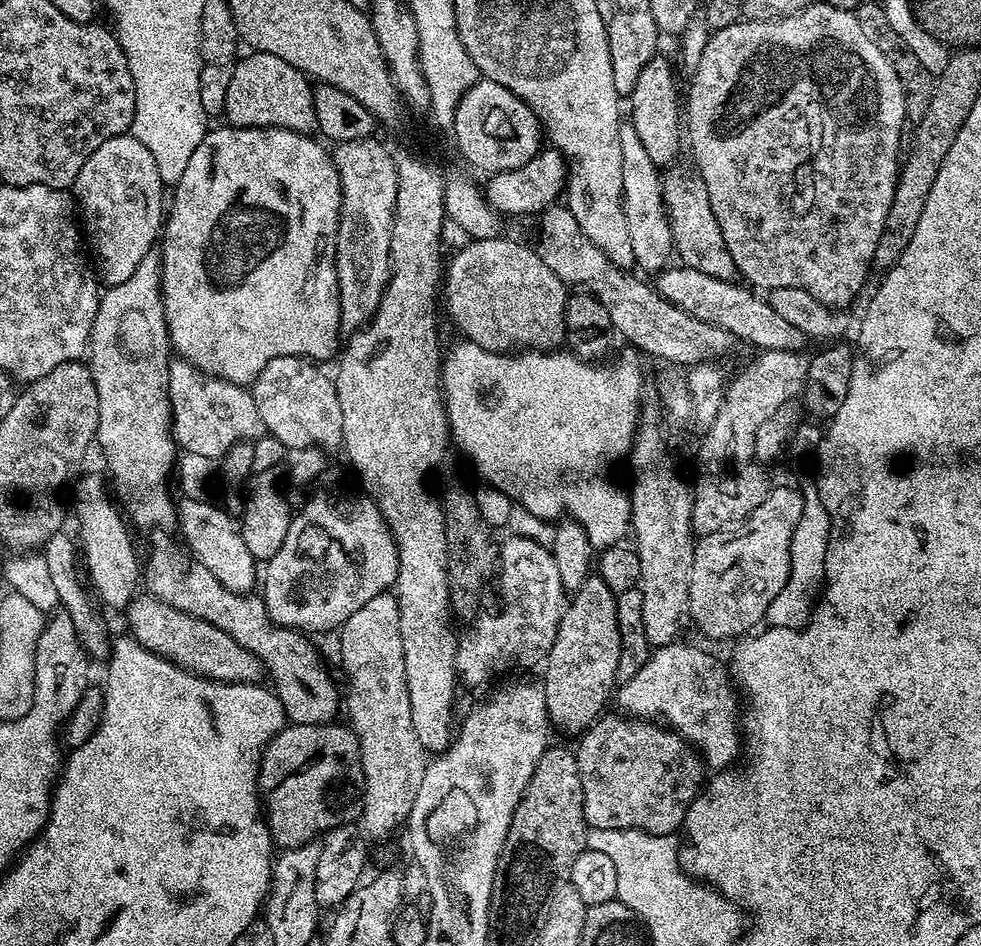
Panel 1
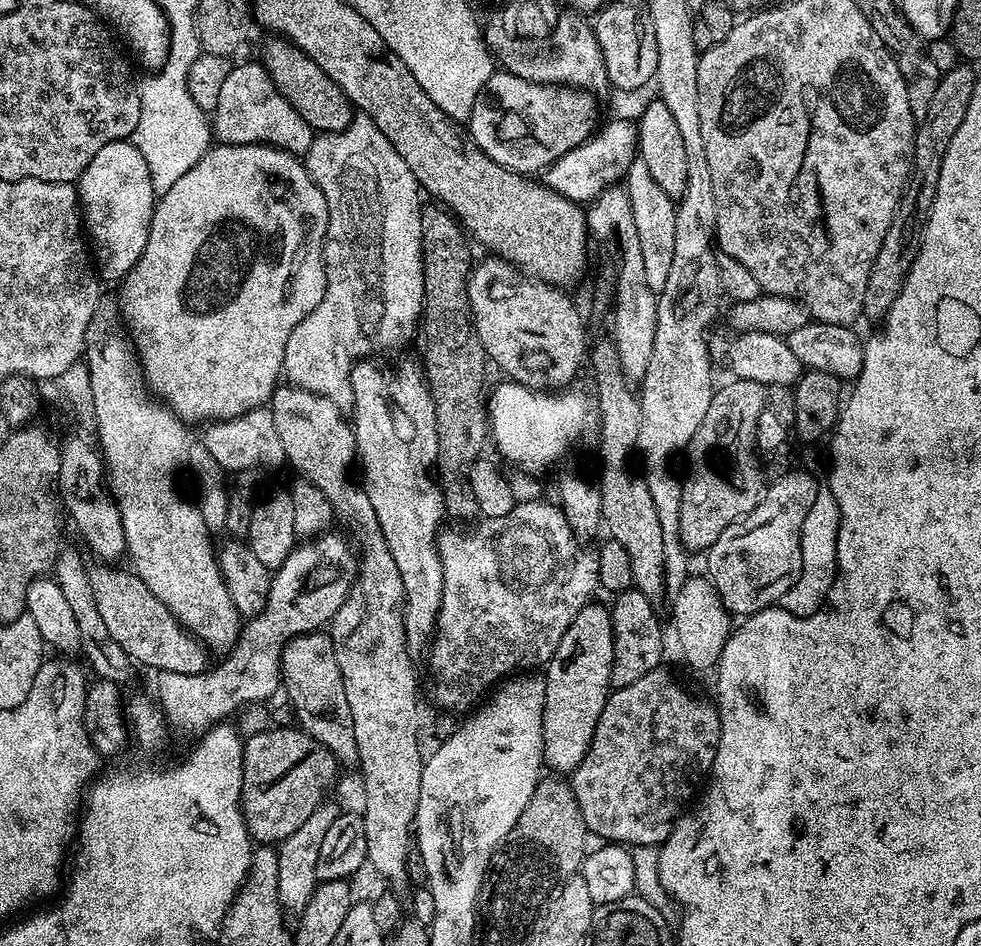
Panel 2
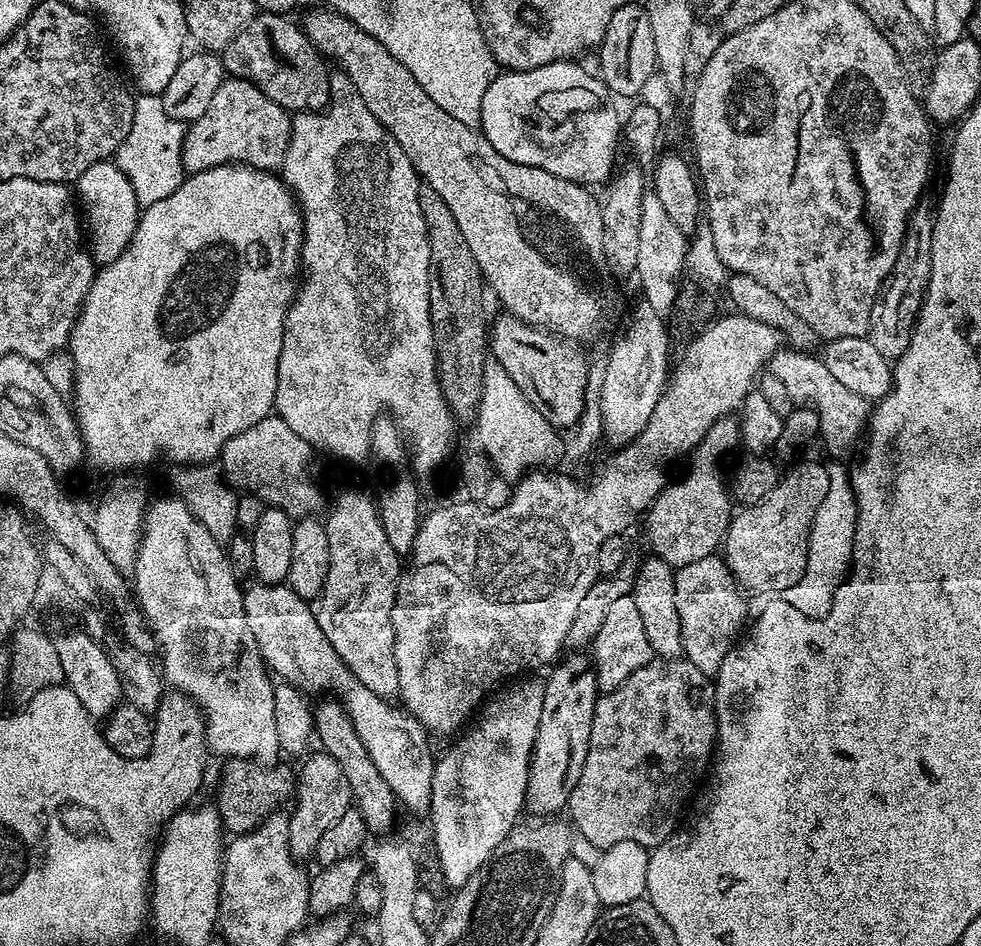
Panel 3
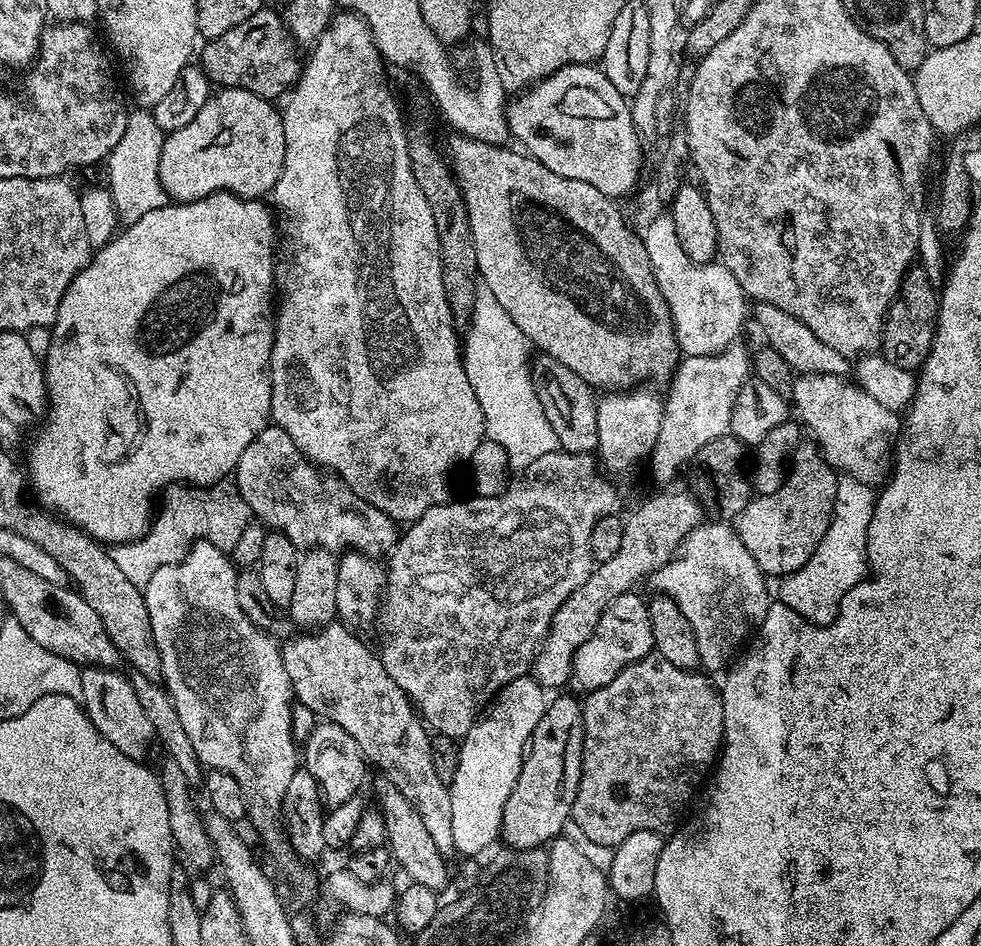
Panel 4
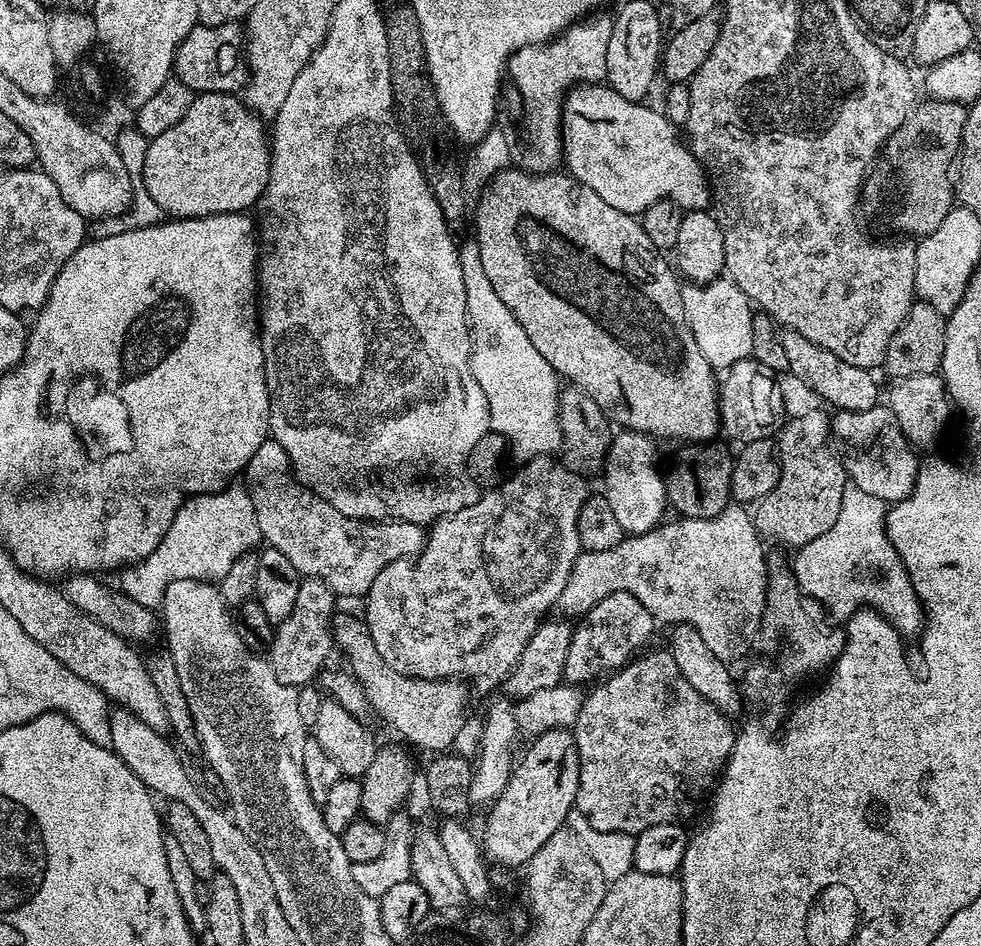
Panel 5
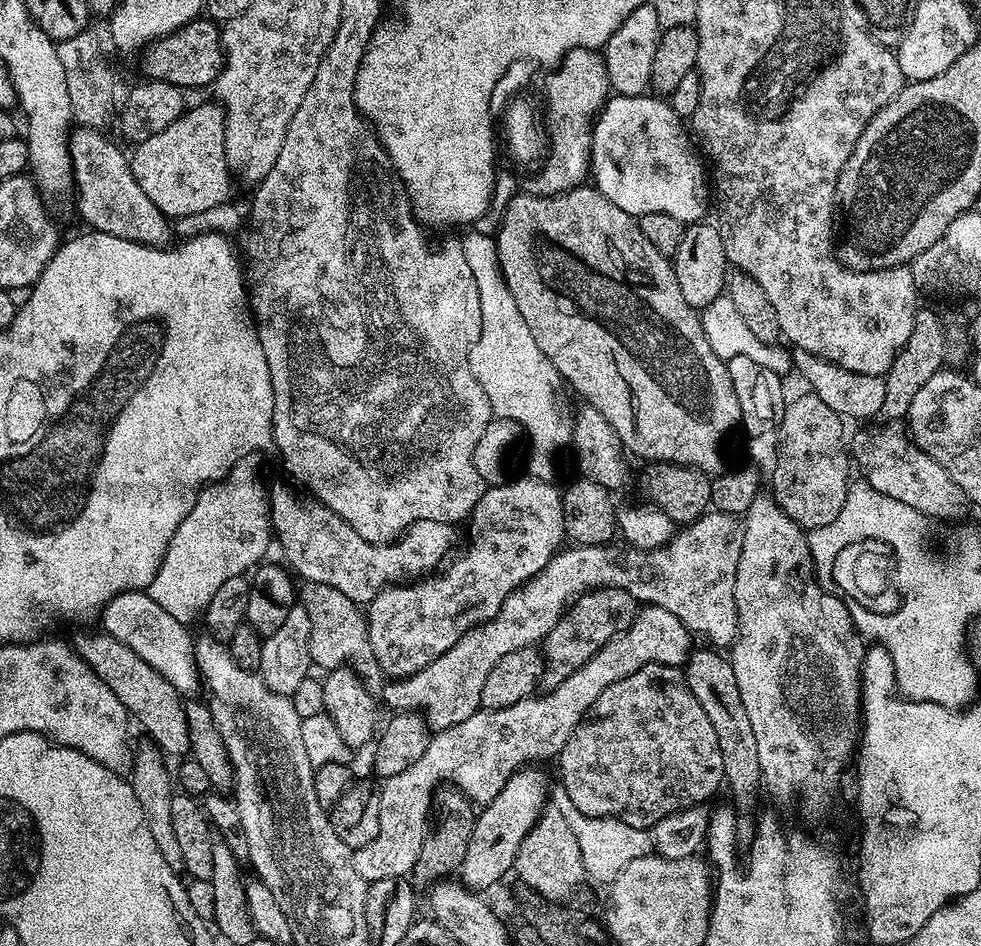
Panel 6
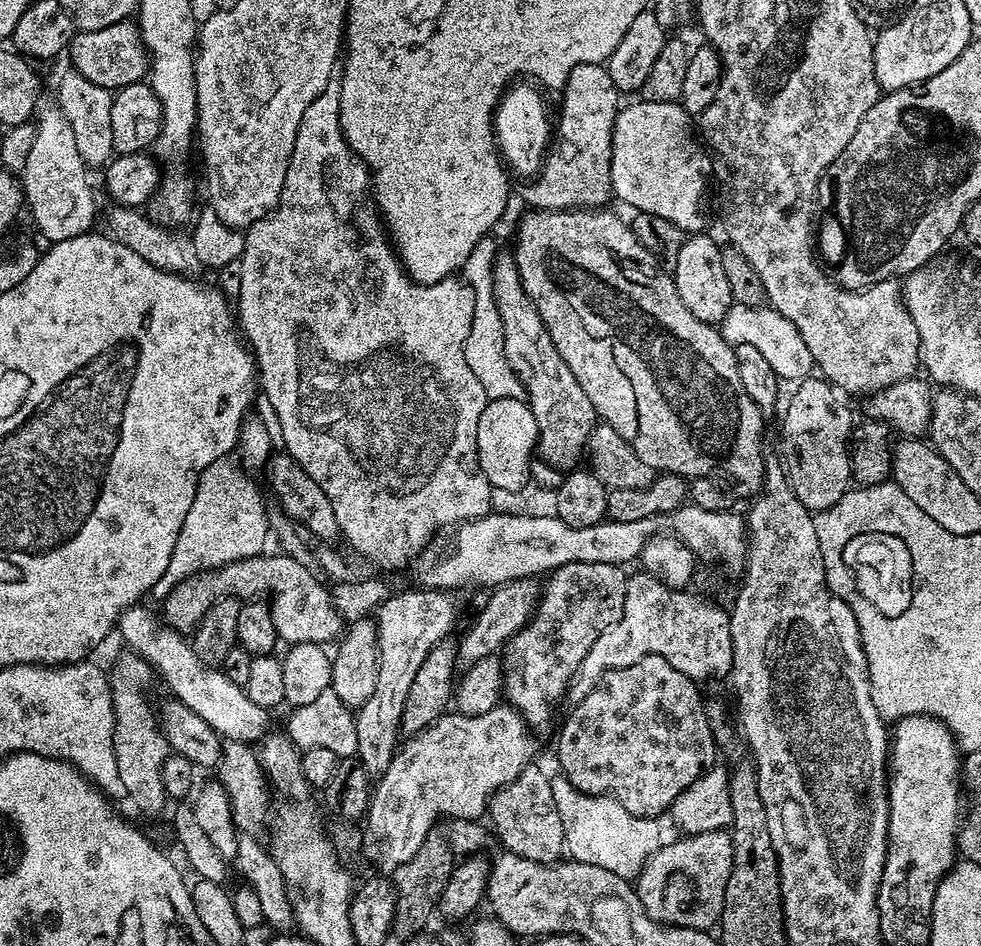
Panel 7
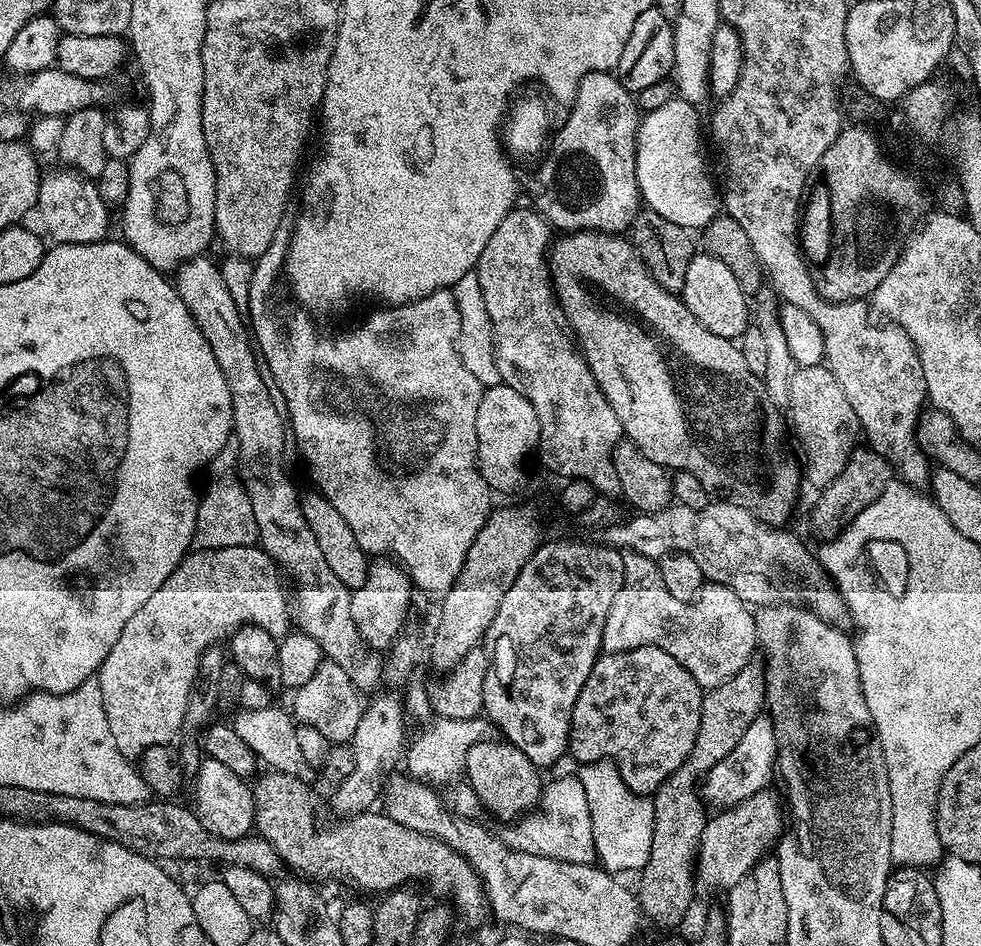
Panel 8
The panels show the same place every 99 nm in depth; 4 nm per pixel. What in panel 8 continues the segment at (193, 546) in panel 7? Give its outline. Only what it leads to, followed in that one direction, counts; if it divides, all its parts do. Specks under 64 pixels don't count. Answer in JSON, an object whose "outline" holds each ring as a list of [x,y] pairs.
{"outline":[[[235,443],[225,444],[222,450],[207,465],[208,485],[203,485],[198,514],[196,515],[196,534],[194,544],[197,549],[225,548],[226,546],[246,546],[256,544],[258,533],[254,511],[244,482],[237,472]]]}

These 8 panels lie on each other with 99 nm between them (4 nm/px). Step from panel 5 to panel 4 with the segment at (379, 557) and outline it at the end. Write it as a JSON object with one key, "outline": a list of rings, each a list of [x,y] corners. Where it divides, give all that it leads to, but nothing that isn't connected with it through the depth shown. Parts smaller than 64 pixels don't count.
{"outline":[[[275,426],[263,428],[258,438],[254,438],[254,442],[242,450],[242,458],[238,458],[236,463],[234,487],[248,503],[248,511],[257,521],[269,529],[286,534],[286,538],[290,538],[300,550],[325,548],[327,552],[336,554],[344,549],[356,549],[367,552],[369,556],[379,557],[383,548],[391,549],[398,539],[397,521],[382,514],[382,510],[370,506],[370,502],[352,491],[343,480],[321,471],[298,450],[294,438],[290,438],[286,430]]]}

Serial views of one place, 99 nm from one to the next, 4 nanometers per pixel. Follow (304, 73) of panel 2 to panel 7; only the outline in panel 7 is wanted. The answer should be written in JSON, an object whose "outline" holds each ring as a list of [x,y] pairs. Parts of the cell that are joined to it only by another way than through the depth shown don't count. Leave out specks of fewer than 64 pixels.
{"outline":[[[131,19],[118,22],[114,26],[102,26],[102,30],[77,31],[68,43],[66,56],[72,59],[71,67],[75,71],[90,78],[94,86],[109,90],[141,83],[150,71],[148,47],[140,36],[139,27]]]}

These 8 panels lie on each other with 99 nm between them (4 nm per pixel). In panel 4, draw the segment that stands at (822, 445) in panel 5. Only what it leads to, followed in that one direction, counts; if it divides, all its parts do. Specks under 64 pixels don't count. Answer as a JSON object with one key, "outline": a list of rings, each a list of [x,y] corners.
{"outline":[[[802,442],[792,452],[782,486],[774,494],[753,495],[734,527],[765,577],[783,578],[806,566],[832,521],[837,479],[836,469],[825,462],[815,443]]]}

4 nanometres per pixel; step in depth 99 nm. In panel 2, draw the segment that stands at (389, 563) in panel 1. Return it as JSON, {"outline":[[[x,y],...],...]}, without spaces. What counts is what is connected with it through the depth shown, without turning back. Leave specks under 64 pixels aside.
{"outline":[[[325,530],[318,536],[314,536],[305,539],[303,542],[297,543],[296,547],[293,548],[291,554],[286,558],[286,562],[282,562],[280,568],[275,569],[274,575],[271,577],[271,584],[269,586],[269,596],[266,598],[265,608],[262,611],[249,619],[247,623],[240,629],[240,637],[236,639],[236,645],[232,648],[232,651],[227,653],[226,658],[220,665],[209,667],[207,671],[196,674],[174,674],[173,672],[156,672],[154,678],[160,683],[160,696],[158,695],[158,703],[163,711],[164,719],[169,729],[177,728],[180,732],[185,732],[186,735],[192,736],[191,738],[199,737],[201,734],[208,731],[213,724],[219,724],[228,715],[231,714],[235,708],[243,709],[245,706],[250,706],[252,702],[258,700],[268,700],[275,692],[279,693],[282,688],[282,681],[280,678],[280,655],[284,652],[284,646],[292,639],[293,636],[302,636],[305,632],[318,632],[321,631],[325,626],[331,625],[334,614],[338,614],[338,610],[342,606],[342,602],[346,602],[346,598],[350,594],[352,585],[356,582],[358,575],[358,552],[354,547],[353,541],[349,539],[347,535],[339,536],[336,532],[331,530]]]}

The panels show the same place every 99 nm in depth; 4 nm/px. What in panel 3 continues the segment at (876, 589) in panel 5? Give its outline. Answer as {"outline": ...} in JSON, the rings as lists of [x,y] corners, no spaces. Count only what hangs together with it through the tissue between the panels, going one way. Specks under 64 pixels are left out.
{"outline":[[[832,462],[827,465],[830,486],[826,490],[826,498],[822,498],[822,506],[814,514],[812,529],[808,535],[808,553],[806,554],[806,570],[794,586],[790,586],[782,594],[783,600],[790,602],[794,610],[799,610],[801,614],[806,614],[815,620],[821,620],[830,610],[834,602],[834,594],[838,586],[845,580],[852,562],[852,543],[854,542],[854,526],[856,525],[856,495],[852,492],[852,481],[849,469],[843,468],[843,463]]]}

